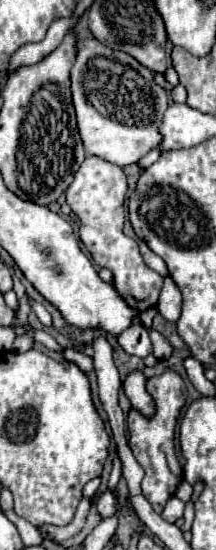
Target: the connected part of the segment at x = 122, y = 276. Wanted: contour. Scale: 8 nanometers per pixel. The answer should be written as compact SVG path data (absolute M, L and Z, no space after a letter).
M86 156L80 170L74 174L74 182L66 190L66 202L72 212L80 218L78 236L82 244L88 248L90 258L100 266L108 268L114 274L114 288L120 298L134 310L142 312L158 302L158 294L162 288L162 276L150 270L140 252L136 240L122 234L124 226L124 202L126 202L126 176L120 166L110 164L96 156Z

